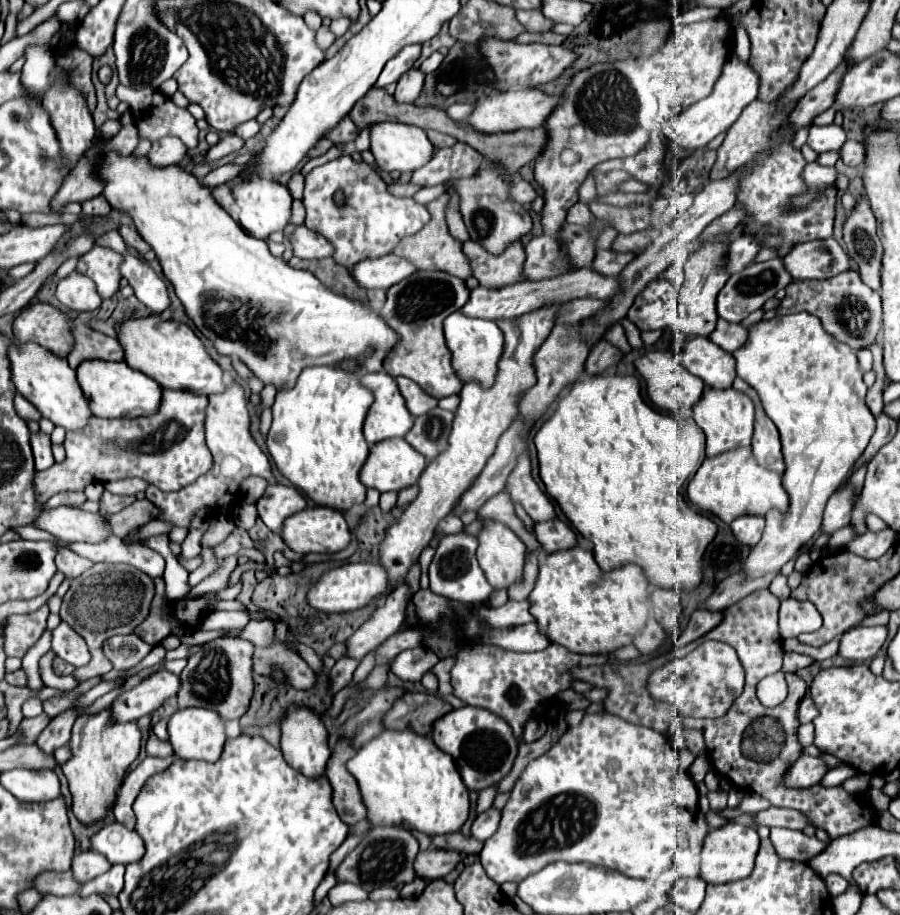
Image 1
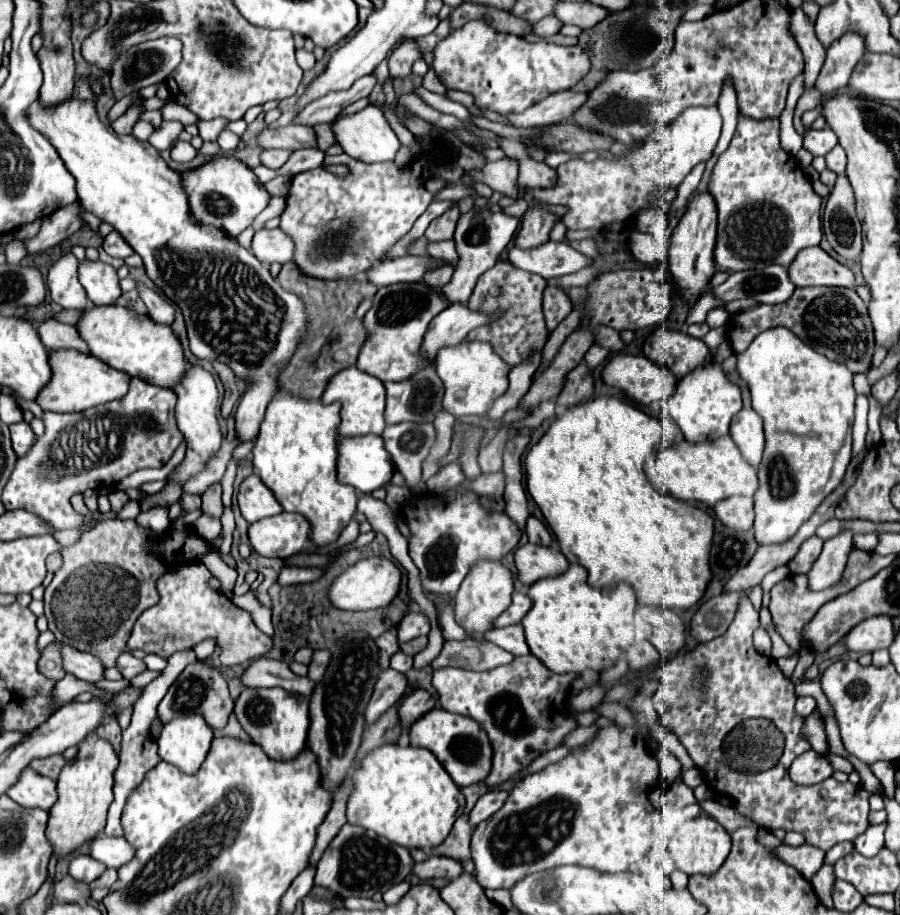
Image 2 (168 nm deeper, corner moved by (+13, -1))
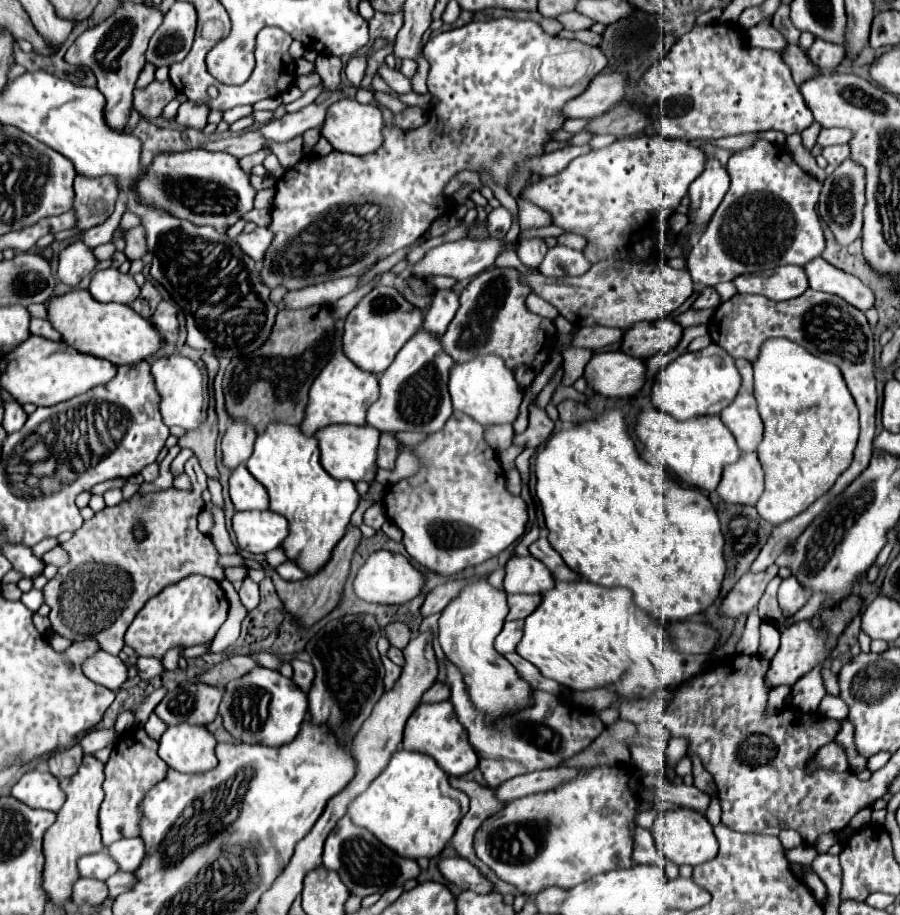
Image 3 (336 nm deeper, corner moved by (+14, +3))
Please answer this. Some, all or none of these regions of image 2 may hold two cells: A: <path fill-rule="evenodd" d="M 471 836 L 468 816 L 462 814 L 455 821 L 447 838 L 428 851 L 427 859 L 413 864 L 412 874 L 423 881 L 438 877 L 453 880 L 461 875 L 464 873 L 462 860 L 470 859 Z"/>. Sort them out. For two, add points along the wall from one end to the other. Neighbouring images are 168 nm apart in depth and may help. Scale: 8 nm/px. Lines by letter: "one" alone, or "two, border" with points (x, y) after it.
A: two, border (428, 853), (456, 858), (460, 862)

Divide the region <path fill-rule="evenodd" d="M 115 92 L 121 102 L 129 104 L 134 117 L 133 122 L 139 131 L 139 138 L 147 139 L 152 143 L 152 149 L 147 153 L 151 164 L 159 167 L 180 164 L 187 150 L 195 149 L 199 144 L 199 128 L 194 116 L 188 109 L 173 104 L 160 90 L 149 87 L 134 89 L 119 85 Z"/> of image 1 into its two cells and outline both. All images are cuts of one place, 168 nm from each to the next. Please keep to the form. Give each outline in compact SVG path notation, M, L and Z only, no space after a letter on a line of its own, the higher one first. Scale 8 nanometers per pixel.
M119 85L115 92L121 102L129 104L140 139L147 139L150 143L154 143L163 136L176 136L179 140L182 140L188 149L195 149L199 144L199 128L194 116L190 114L188 109L179 108L176 104L173 104L170 98L160 90L149 87L134 89Z
M163 136L152 143L152 149L147 156L150 163L159 167L180 164L186 156L188 148L176 136Z

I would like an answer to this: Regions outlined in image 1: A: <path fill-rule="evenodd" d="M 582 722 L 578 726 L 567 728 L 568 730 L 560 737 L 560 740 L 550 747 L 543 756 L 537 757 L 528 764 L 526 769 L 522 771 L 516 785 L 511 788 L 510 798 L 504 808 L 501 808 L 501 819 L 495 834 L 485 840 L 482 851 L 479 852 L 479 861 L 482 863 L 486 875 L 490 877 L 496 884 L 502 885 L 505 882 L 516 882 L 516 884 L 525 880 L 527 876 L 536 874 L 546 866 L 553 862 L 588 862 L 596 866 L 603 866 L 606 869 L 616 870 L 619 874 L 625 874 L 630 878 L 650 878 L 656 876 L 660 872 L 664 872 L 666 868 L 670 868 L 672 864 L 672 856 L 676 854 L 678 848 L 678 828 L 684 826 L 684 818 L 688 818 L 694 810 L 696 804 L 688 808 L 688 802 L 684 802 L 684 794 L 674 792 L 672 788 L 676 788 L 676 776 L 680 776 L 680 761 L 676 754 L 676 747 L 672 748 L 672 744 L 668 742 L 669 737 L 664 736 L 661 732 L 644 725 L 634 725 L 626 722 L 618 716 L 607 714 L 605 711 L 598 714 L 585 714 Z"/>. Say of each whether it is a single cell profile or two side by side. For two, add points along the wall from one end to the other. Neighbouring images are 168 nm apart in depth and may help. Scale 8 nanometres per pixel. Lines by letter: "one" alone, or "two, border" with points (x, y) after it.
A: one

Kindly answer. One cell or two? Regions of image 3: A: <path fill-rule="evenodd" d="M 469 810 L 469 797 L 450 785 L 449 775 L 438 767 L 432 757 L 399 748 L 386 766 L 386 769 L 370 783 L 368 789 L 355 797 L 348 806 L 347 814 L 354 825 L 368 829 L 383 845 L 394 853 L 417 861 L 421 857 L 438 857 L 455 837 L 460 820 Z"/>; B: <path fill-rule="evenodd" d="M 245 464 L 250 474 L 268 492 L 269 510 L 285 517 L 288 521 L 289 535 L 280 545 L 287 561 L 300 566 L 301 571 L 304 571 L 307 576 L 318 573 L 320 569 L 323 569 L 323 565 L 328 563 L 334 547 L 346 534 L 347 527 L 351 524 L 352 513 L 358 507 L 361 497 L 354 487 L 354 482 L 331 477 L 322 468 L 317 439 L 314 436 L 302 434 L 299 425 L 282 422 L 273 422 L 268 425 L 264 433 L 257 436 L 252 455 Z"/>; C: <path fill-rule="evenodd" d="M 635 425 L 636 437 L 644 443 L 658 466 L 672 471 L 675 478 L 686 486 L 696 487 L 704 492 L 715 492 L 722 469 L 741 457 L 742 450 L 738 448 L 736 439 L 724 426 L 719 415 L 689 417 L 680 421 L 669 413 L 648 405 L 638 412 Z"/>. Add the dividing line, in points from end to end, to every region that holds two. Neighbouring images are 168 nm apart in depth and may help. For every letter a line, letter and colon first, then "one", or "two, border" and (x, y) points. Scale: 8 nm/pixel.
A: one
B: one
C: one

